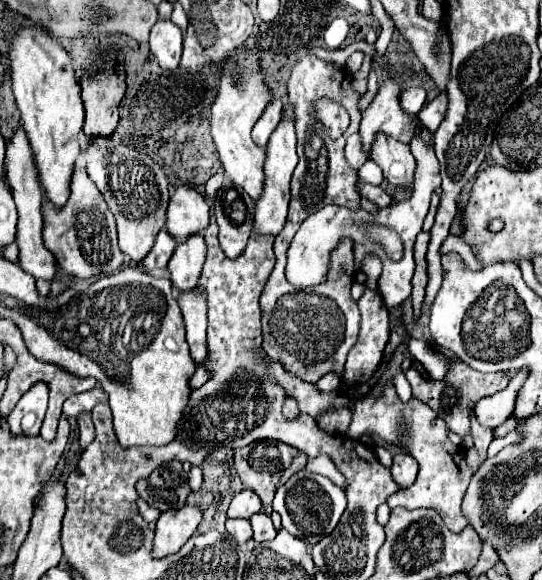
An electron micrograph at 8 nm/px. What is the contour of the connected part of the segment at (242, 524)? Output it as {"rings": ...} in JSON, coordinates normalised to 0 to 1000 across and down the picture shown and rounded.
{"rings":[[[419,895],[415,909],[419,909],[419,919],[423,919],[430,929],[437,929],[441,940],[448,940],[452,933],[459,933],[463,922],[467,922],[463,902],[459,902],[456,895]]]}

